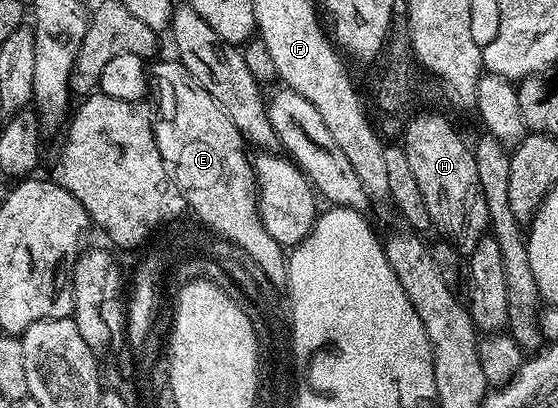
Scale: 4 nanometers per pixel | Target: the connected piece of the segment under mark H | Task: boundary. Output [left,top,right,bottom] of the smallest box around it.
[402,110,489,254]

